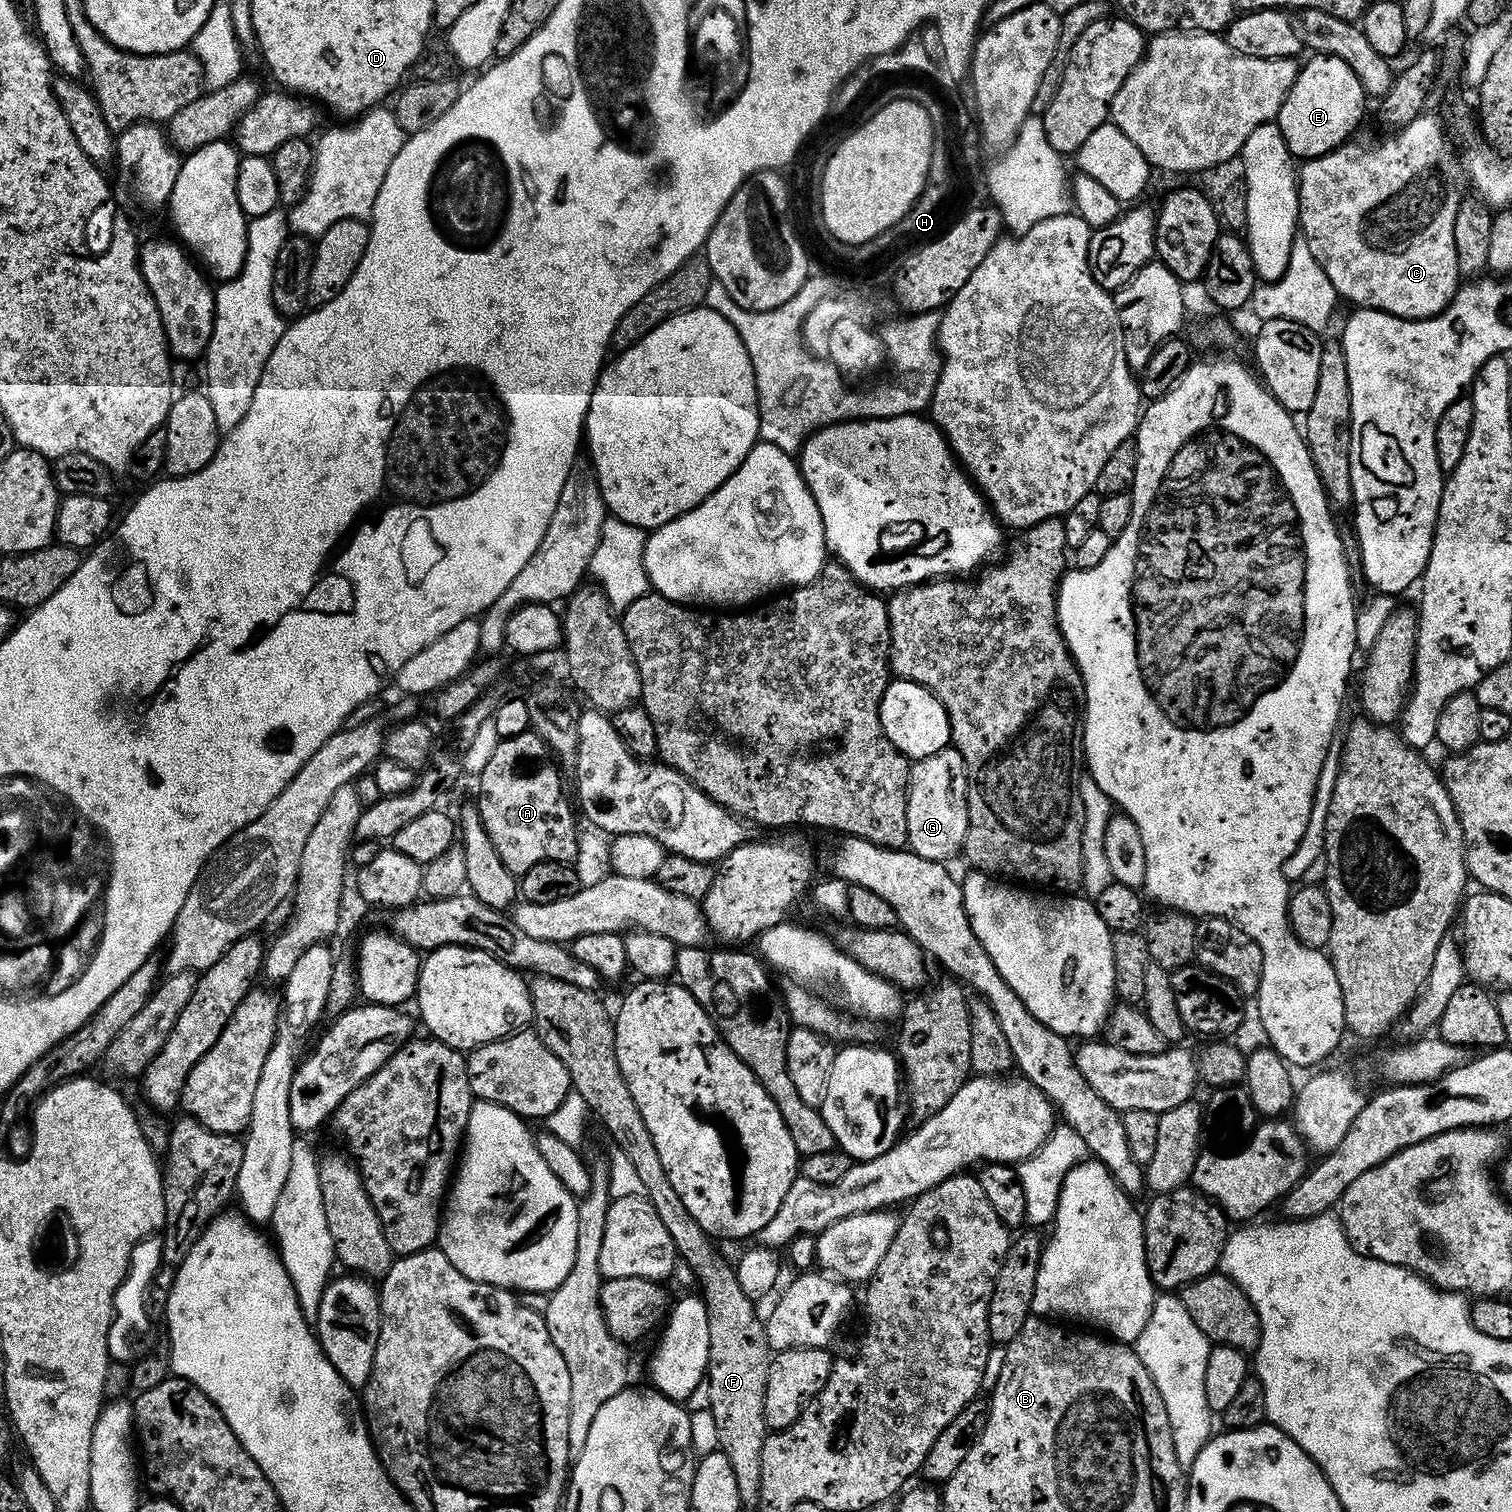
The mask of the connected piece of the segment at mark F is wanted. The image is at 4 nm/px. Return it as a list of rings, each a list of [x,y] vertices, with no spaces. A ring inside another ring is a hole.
[[[727,1259],[714,1270],[695,1268],[691,1275],[700,1283],[698,1292],[706,1306],[710,1326],[706,1388],[708,1384],[708,1408],[712,1411],[712,1424],[720,1439],[718,1448],[730,1458],[730,1470],[734,1470],[738,1482],[741,1505],[753,1505],[760,1493],[762,1442],[770,1431],[764,1420],[770,1359],[764,1320],[756,1317],[757,1305],[742,1291],[742,1286],[738,1286],[735,1267]]]

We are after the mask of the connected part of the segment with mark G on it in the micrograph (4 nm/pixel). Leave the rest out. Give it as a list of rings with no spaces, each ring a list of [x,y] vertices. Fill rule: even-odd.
[[[954,747],[938,750],[926,758],[915,761],[908,770],[908,801],[906,802],[906,830],[908,848],[927,860],[948,862],[952,855],[964,846],[968,823],[968,771],[964,768],[962,754]]]

